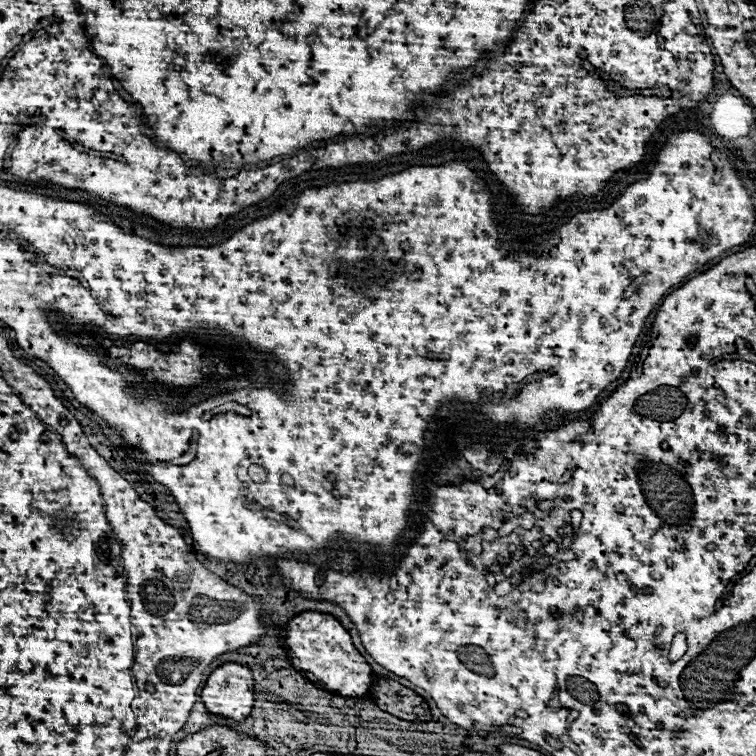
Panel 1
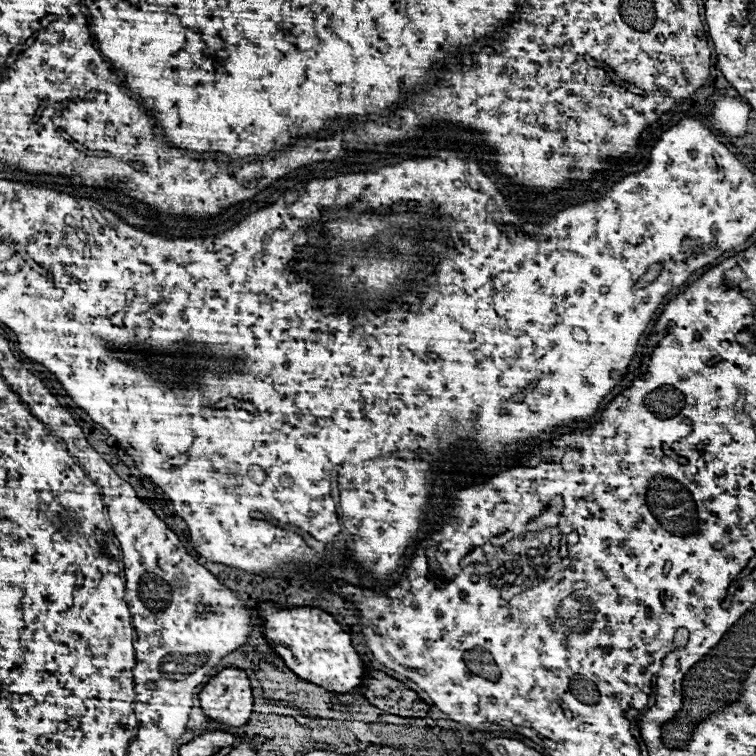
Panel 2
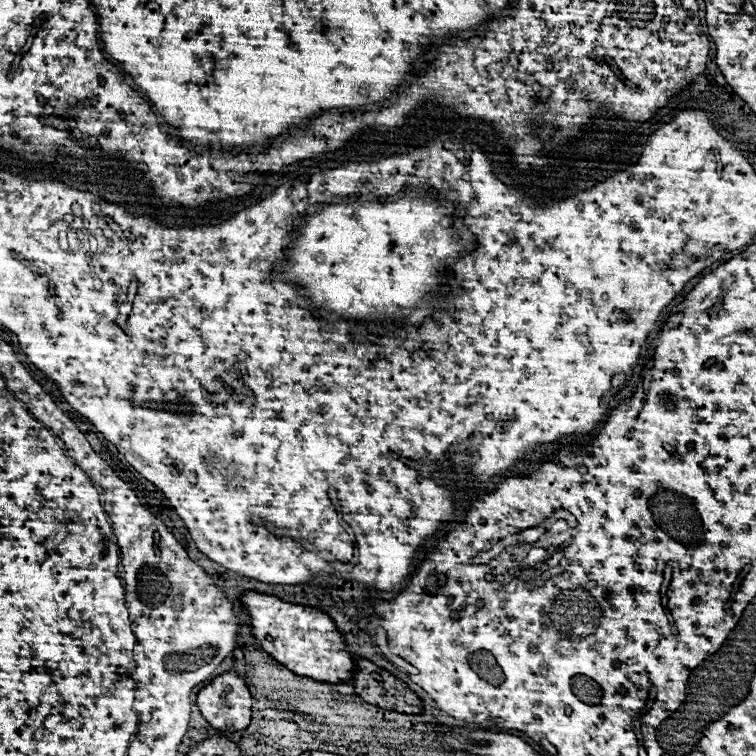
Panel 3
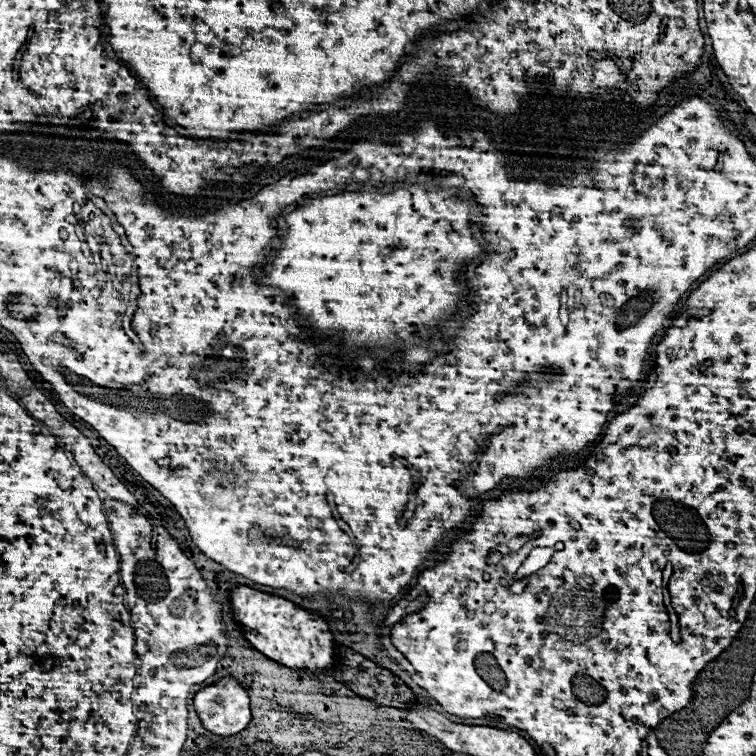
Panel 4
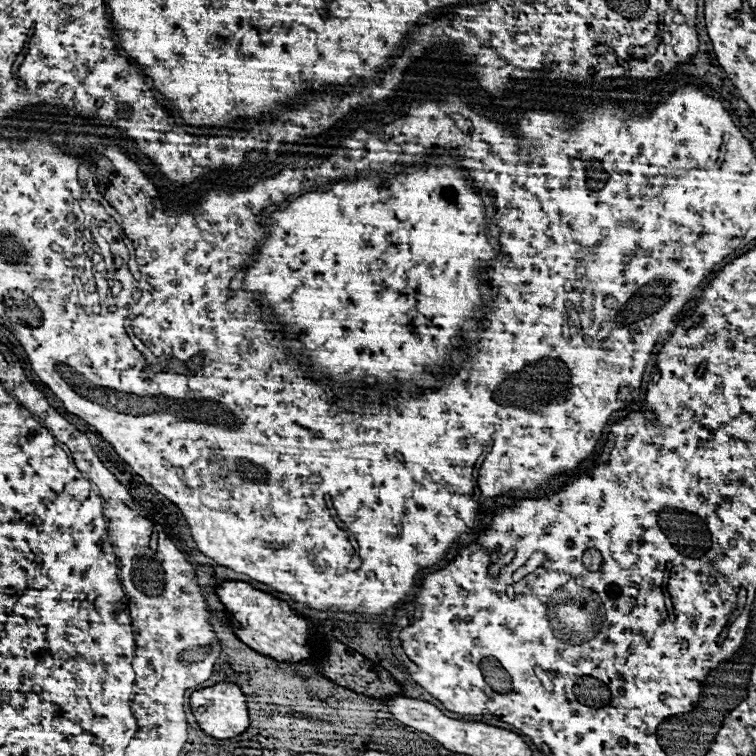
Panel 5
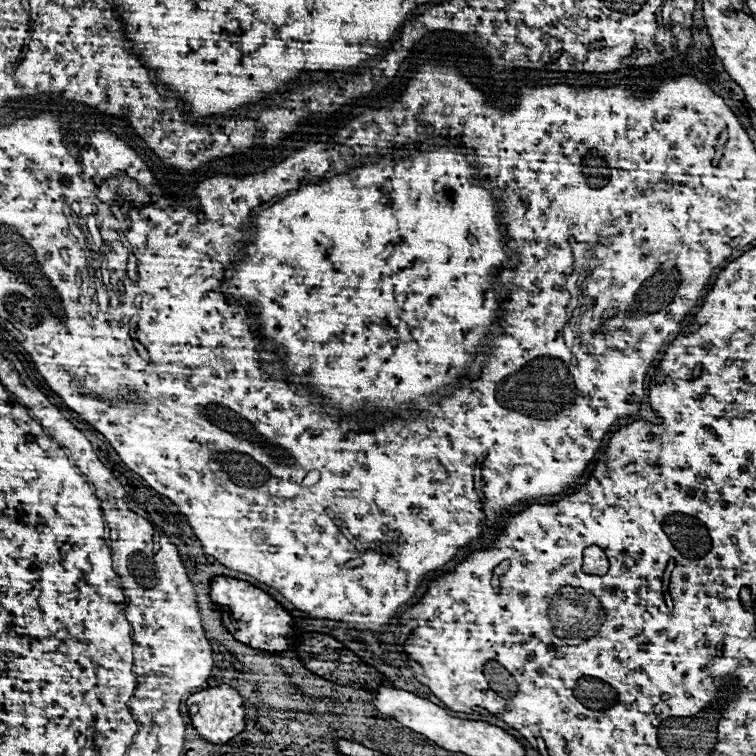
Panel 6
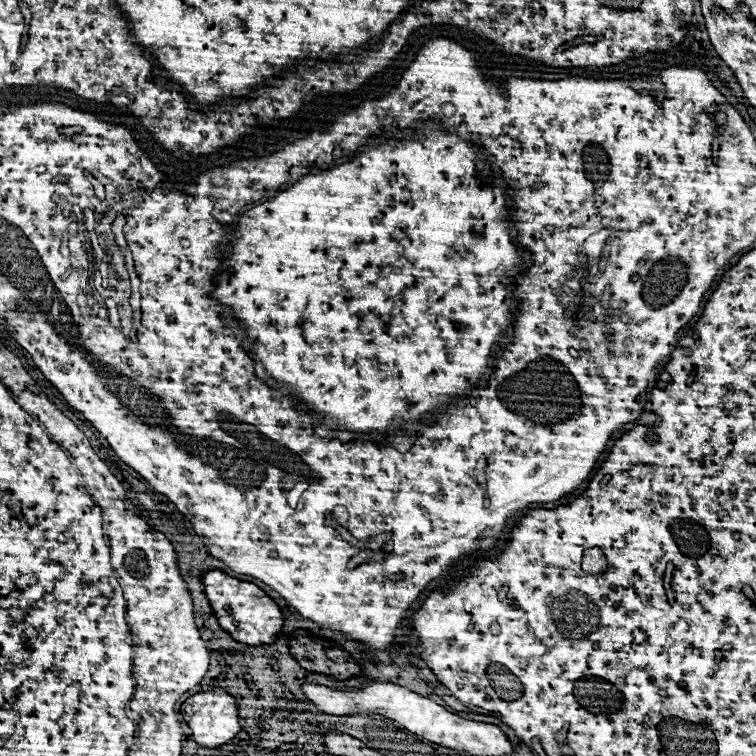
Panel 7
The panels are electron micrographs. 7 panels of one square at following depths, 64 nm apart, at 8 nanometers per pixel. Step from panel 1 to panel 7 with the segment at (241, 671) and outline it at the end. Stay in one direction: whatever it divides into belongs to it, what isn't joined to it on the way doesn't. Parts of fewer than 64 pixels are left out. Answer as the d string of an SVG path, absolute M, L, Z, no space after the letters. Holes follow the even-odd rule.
M210 690L190 696L180 706L180 714L188 724L192 738L202 748L228 744L240 730L236 700L226 690Z

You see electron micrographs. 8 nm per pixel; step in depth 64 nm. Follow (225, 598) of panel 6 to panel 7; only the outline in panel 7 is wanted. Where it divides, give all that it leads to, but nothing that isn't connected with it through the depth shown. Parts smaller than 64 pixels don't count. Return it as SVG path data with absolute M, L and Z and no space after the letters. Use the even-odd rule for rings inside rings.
M206 570L202 574L202 584L204 584L204 594L208 596L208 602L220 622L220 626L238 642L250 644L250 646L260 646L260 644L272 644L274 638L278 636L284 616L276 602L258 586L250 582L236 580L222 570Z

